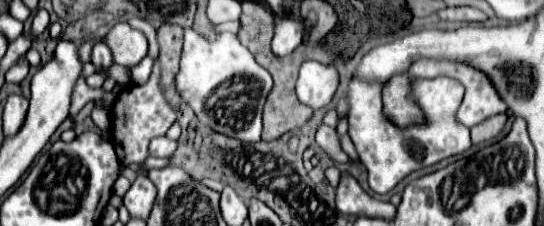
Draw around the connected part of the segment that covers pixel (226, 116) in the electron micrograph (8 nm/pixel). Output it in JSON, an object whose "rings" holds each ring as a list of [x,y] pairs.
{"rings":[[[186,29],[180,71],[176,73],[174,83],[182,101],[194,109],[200,123],[240,141],[260,141],[262,107],[272,77],[256,63],[252,53],[234,33],[220,33],[216,39],[206,39],[194,29]]]}

